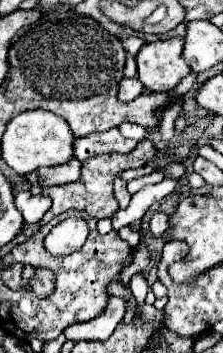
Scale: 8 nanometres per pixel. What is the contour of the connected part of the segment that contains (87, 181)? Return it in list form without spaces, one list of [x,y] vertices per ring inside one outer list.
[[[140,140],[136,144],[136,148],[128,154],[102,154],[102,156],[96,156],[96,158],[90,158],[82,164],[82,174],[76,182],[70,184],[64,184],[61,186],[47,186],[42,190],[44,196],[52,198],[52,208],[48,210],[48,214],[44,214],[44,218],[40,220],[40,226],[50,222],[54,216],[58,214],[64,214],[64,212],[70,212],[70,210],[76,210],[76,212],[86,212],[94,218],[110,218],[116,210],[118,210],[118,202],[114,198],[114,192],[112,192],[112,180],[118,172],[122,170],[128,170],[128,168],[140,168],[140,166],[146,166],[148,162],[152,162],[156,158],[156,148],[150,140]]]

